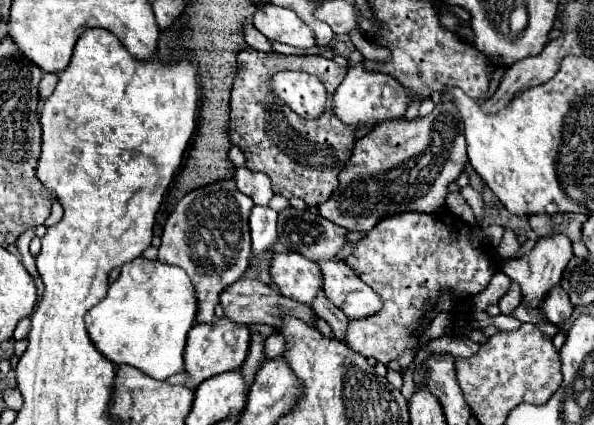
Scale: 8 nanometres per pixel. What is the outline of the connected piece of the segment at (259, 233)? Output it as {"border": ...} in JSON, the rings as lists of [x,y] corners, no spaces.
{"border":[[[254,206],[250,214],[250,230],[252,230],[252,254],[262,256],[272,250],[278,242],[276,230],[278,214],[268,206]]]}

